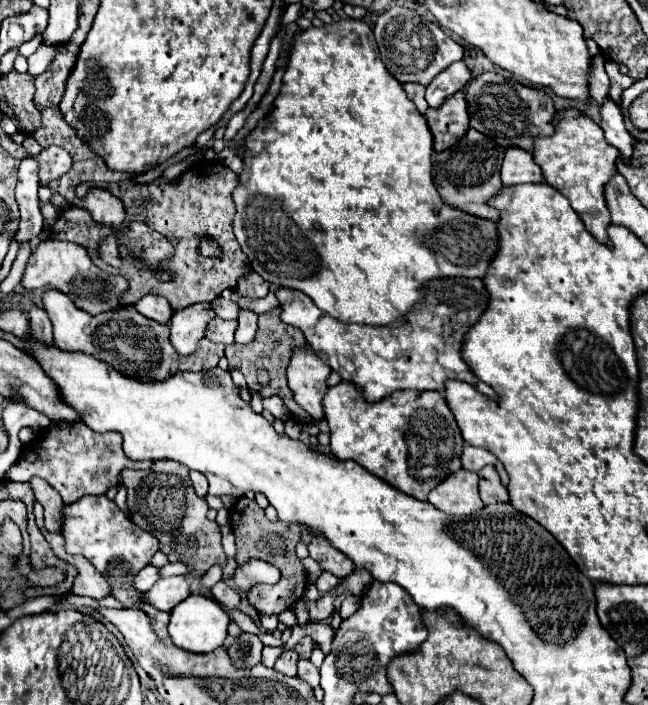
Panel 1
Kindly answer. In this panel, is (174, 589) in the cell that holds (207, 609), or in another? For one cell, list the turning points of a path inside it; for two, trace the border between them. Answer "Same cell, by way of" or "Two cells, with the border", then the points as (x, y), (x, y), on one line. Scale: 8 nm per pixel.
Two cells, with the border (171, 613), (172, 610), (178, 604), (180, 604), (180, 602), (182, 602), (182, 600), (188, 598), (188, 596), (191, 594)

